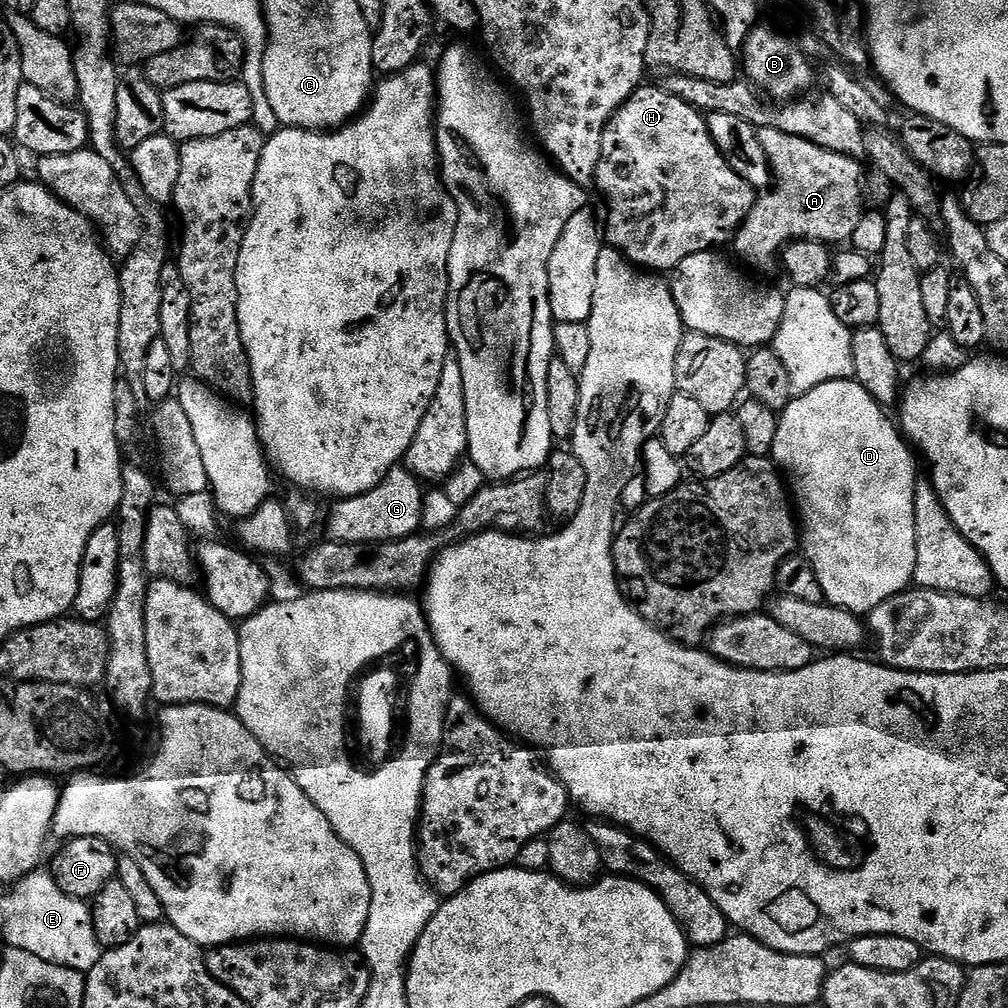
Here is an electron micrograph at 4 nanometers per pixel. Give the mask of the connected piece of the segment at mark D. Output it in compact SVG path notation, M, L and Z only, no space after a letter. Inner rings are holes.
M854 378L847 380L831 380L809 392L799 393L778 416L778 434L774 438L771 459L786 477L799 523L802 525L802 555L810 562L814 574L818 578L818 586L822 586L825 601L836 608L845 608L848 612L867 614L882 602L909 591L916 574L916 527L914 526L914 498L916 497L916 460L913 449L902 435L887 411L881 408L862 385Z

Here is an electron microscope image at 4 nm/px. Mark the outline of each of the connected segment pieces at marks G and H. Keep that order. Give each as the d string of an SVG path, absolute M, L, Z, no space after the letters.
M397 466L390 470L390 474L386 474L386 478L382 478L382 482L378 482L378 486L374 486L374 490L370 490L366 494L361 496L345 496L337 499L336 504L332 509L327 509L326 520L328 516L328 533L326 533L327 539L337 540L343 544L385 544L391 540L405 540L407 536L417 535L421 531L420 523L422 522L422 502L424 501L425 489L422 487L421 481L416 479L416 475L408 471L407 467Z
M663 87L637 88L606 126L602 154L596 171L595 187L600 187L608 217L603 217L602 232L607 243L633 265L656 274L671 273L682 258L690 254L719 249L735 237L750 210L756 205L757 189L751 188L722 158L708 129L705 113L674 98Z

